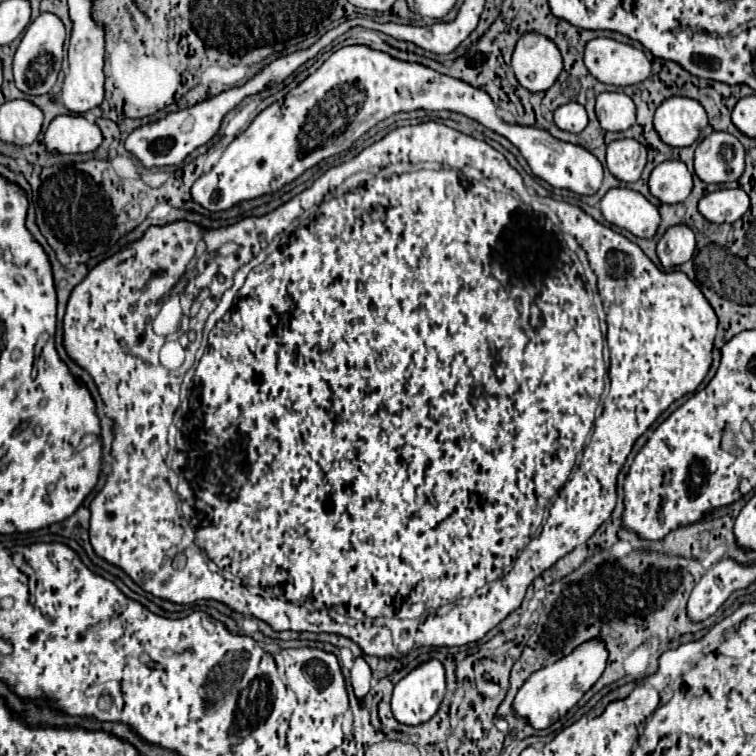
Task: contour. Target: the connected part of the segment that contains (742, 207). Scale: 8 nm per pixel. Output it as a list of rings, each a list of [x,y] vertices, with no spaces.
[[[740,188],[710,192],[698,204],[698,212],[712,224],[724,224],[724,222],[732,224],[738,218],[742,218],[742,214],[748,208],[750,208],[750,200],[746,192]]]

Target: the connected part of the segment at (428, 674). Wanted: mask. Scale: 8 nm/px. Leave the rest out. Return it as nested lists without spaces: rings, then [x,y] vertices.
[[[430,660],[412,670],[394,686],[392,714],[400,724],[418,726],[428,722],[444,698],[444,666]]]

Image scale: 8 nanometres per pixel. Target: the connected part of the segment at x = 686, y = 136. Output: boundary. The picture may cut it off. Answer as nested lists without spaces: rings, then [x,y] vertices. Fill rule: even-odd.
[[[670,98],[654,114],[654,130],[672,148],[694,144],[706,126],[708,118],[702,104],[690,98]]]

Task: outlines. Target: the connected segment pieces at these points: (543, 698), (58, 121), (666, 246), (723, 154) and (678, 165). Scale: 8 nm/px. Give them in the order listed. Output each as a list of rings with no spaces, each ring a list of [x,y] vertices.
[[[590,640],[590,644],[582,644],[582,648],[576,648],[570,656],[558,660],[558,664],[550,664],[534,672],[518,690],[512,702],[512,712],[518,718],[526,720],[526,724],[530,724],[536,730],[548,728],[550,724],[566,716],[566,712],[574,708],[578,700],[596,684],[596,680],[606,668],[606,660],[608,660],[608,652],[604,644],[598,644],[598,640]]]
[[[58,116],[44,132],[48,154],[86,154],[100,146],[100,128],[84,116]]]
[[[684,224],[670,228],[670,232],[666,232],[666,236],[660,238],[656,248],[660,264],[664,268],[672,268],[688,262],[694,256],[694,250],[696,250],[694,232]]]
[[[712,132],[694,154],[694,172],[706,184],[736,182],[744,172],[744,146],[728,132]]]
[[[666,160],[652,170],[648,186],[662,204],[680,204],[692,192],[692,174],[680,160]]]

